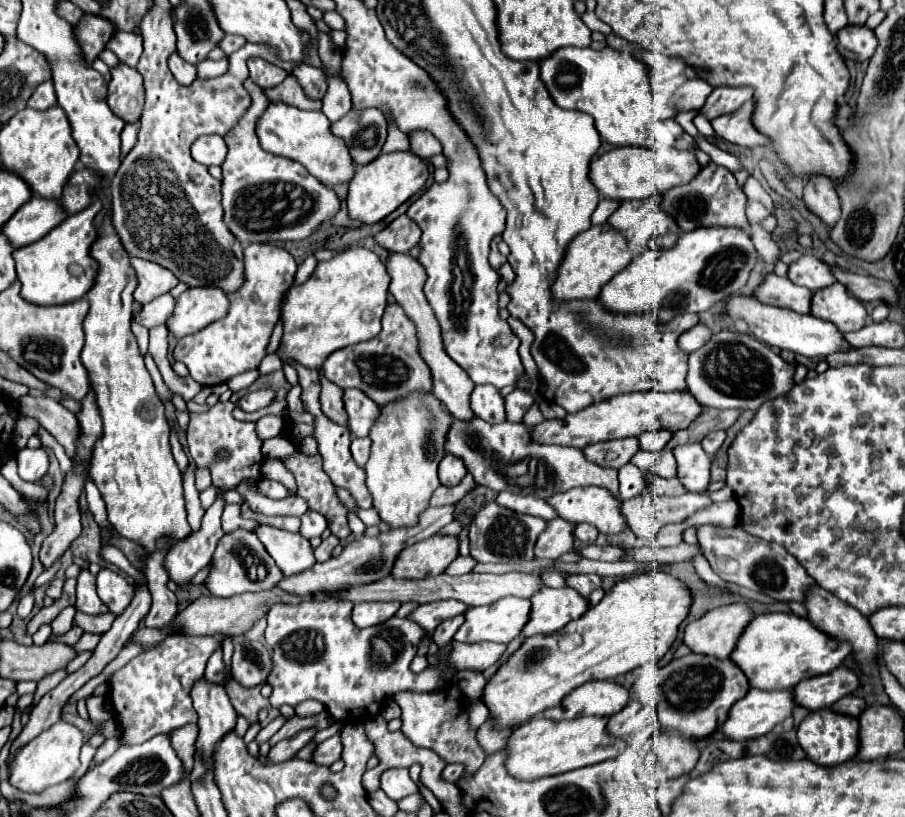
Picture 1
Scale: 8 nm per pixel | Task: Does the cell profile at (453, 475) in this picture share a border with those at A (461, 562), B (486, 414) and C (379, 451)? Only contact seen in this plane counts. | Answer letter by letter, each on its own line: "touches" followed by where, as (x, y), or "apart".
A: apart
B: apart
C: touches (437, 469)

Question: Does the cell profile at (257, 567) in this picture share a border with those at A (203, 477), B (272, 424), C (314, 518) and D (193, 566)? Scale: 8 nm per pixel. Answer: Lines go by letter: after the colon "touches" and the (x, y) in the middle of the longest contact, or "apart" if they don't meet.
A: apart
B: apart
C: apart
D: touches (214, 548)

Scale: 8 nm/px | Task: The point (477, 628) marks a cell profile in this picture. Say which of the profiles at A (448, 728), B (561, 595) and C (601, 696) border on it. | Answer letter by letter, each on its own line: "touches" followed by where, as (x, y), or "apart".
A: apart
B: touches (528, 616)
C: apart

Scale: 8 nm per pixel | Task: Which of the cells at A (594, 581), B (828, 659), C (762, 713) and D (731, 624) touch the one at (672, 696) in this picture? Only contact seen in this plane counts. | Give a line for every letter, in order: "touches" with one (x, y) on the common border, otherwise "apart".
A: apart
B: touches (741, 670)
C: touches (732, 705)
D: touches (710, 655)

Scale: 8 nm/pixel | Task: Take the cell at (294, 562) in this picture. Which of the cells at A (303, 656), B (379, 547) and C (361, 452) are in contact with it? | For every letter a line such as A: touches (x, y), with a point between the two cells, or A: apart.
A: apart
B: touches (300, 572)
C: apart

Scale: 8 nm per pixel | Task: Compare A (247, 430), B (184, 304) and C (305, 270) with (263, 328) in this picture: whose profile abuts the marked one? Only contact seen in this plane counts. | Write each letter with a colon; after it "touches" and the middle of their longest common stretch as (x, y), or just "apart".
A: apart
B: touches (212, 322)
C: touches (294, 275)

